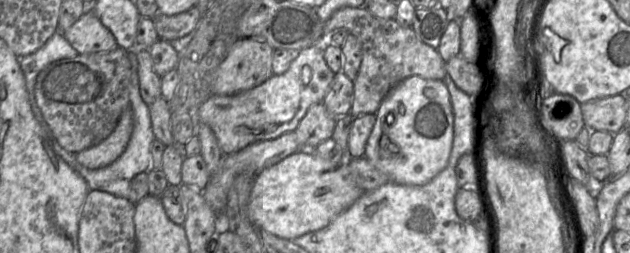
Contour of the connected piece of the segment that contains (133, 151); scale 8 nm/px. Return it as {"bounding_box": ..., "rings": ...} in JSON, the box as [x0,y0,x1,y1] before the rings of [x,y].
{"bounding_box":[51,48,155,199],"rings":[[[136,48],[128,50],[128,56],[131,63],[131,78],[130,78],[130,106],[133,111],[133,131],[124,152],[111,164],[98,168],[89,169],[76,160],[75,154],[63,149],[57,141],[52,137],[51,146],[54,152],[61,157],[72,169],[78,172],[87,182],[90,190],[100,190],[119,197],[130,199],[131,181],[139,173],[148,172],[151,167],[151,144],[155,139],[151,117],[148,105],[141,97],[138,79],[138,61]]]}

